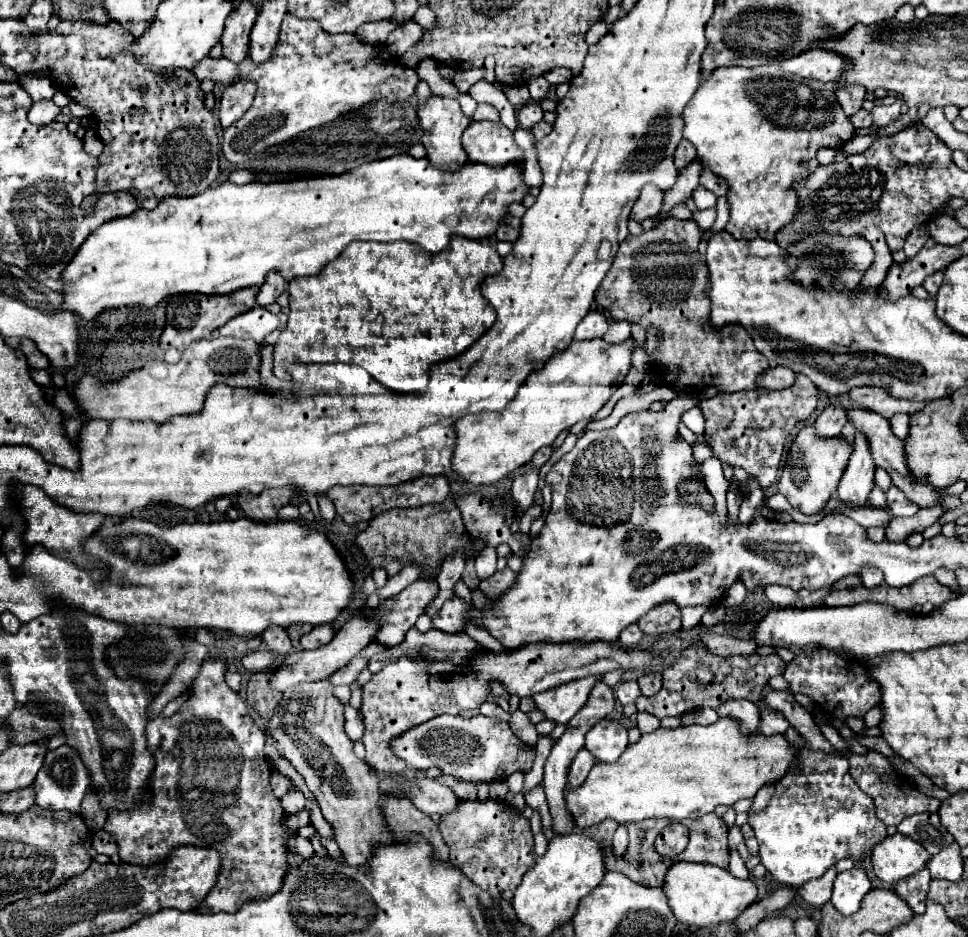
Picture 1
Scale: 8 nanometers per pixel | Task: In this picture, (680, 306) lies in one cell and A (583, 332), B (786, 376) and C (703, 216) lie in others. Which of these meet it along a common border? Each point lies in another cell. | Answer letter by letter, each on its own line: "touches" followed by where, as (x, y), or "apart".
A: touches (603, 311)
B: touches (758, 375)
C: touches (697, 224)

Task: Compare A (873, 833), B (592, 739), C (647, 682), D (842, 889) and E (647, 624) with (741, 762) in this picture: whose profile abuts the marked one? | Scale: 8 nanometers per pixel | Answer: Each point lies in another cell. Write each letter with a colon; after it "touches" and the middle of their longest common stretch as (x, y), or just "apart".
A: touches (788, 769)
B: touches (616, 759)
C: apart
D: apart
E: apart

